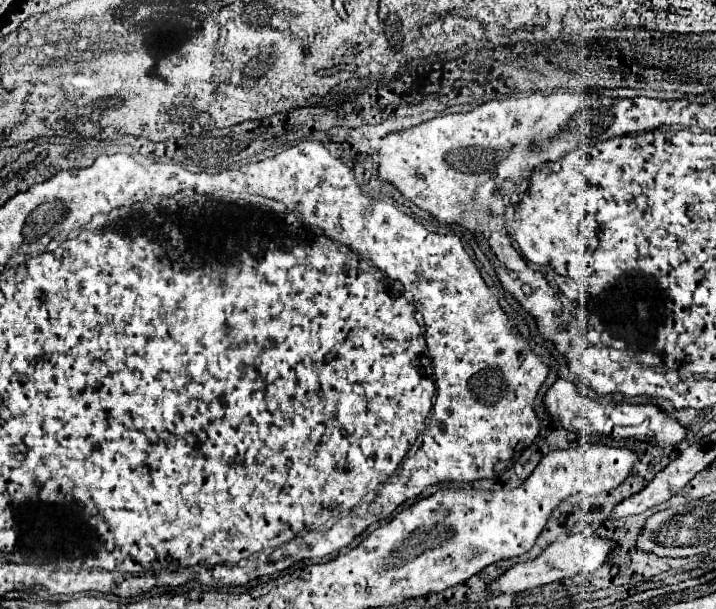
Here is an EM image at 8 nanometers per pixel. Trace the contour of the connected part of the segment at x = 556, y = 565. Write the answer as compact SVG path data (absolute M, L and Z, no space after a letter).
M570 533L570 535L560 537L552 545L548 545L536 559L512 565L506 573L502 573L496 581L492 581L488 585L488 591L518 593L518 591L534 589L534 587L540 587L540 585L546 585L546 583L554 583L562 577L572 577L572 575L578 575L578 573L588 575L588 573L596 571L608 559L610 551L614 551L612 541L604 541L602 537L594 537L594 535L588 535L588 533L576 533L576 535Z

